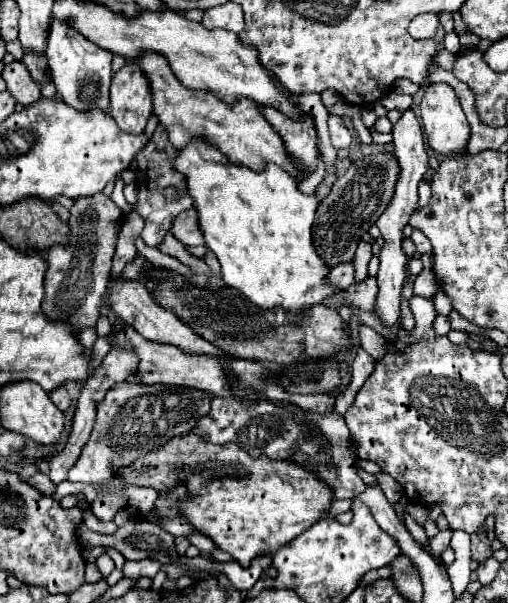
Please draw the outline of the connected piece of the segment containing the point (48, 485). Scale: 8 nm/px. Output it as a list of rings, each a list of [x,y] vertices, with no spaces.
[[[35,474],[33,478],[29,478],[29,480],[25,480],[25,482],[29,482],[29,484],[33,484],[39,492],[43,492],[43,494],[47,494],[47,496],[51,496],[53,492],[55,492],[55,484],[49,480],[49,476],[45,476],[45,474]]]

